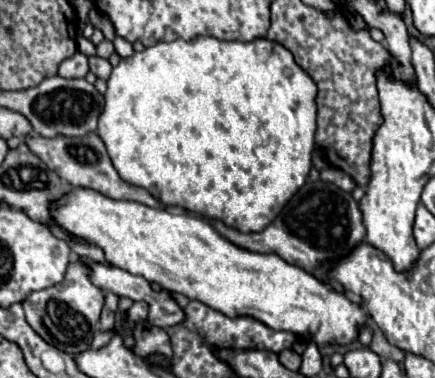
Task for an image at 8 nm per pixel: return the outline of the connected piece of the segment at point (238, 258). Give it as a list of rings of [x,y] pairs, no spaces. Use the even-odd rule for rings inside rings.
[[[70,188],[66,194],[52,200],[50,216],[68,234],[98,246],[104,252],[108,264],[138,274],[168,292],[178,292],[190,300],[200,300],[228,318],[252,316],[272,330],[288,330],[306,340],[310,336],[316,344],[348,344],[358,338],[358,326],[362,326],[368,318],[364,304],[350,300],[346,292],[334,290],[330,284],[318,280],[298,266],[284,262],[276,254],[248,252],[232,244],[202,216],[192,216],[188,212],[168,212],[166,208],[150,208],[132,200],[112,200],[92,188]]]

